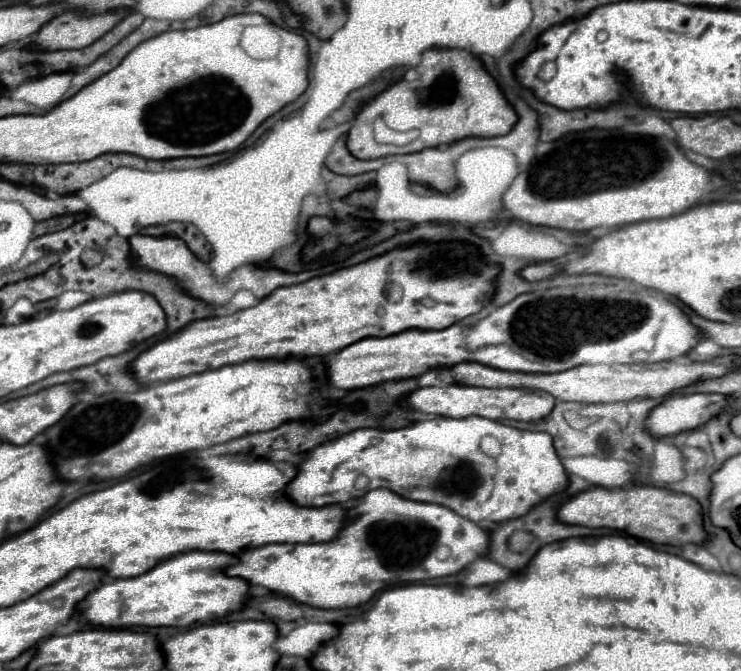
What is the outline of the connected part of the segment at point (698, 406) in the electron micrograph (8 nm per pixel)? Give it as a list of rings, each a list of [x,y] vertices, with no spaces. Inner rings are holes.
[[[673,395],[651,411],[645,429],[653,437],[695,429],[725,405],[723,395]]]

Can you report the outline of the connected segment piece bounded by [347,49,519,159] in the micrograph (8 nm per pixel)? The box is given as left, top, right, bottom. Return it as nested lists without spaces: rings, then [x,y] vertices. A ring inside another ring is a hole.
[[[427,49],[417,65],[419,77],[415,81],[397,81],[369,103],[365,103],[353,119],[347,133],[347,149],[359,159],[379,159],[387,155],[417,153],[441,143],[461,141],[463,137],[499,137],[511,131],[517,111],[505,99],[497,81],[489,75],[483,61],[467,49]],[[381,117],[395,131],[419,129],[419,137],[405,145],[379,145],[373,139],[373,121]]]

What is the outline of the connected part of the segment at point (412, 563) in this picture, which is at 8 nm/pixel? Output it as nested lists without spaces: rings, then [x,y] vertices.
[[[373,489],[369,491],[365,497],[359,499],[359,505],[349,509],[347,515],[351,517],[351,523],[345,525],[345,529],[339,533],[339,537],[335,541],[329,541],[329,543],[297,543],[297,545],[291,545],[291,543],[283,543],[283,545],[265,545],[265,547],[259,547],[259,549],[247,549],[245,553],[239,555],[239,563],[231,565],[225,573],[231,575],[231,577],[243,577],[247,579],[251,585],[263,585],[275,593],[281,593],[281,595],[287,595],[299,603],[305,603],[305,605],[311,605],[311,607],[319,607],[319,609],[345,609],[345,607],[357,607],[357,605],[363,605],[367,603],[377,591],[383,591],[385,587],[389,585],[397,585],[397,583],[411,583],[411,581],[423,581],[423,579],[437,579],[437,577],[445,577],[445,575],[455,575],[459,573],[461,569],[465,569],[467,565],[471,565],[477,557],[485,557],[489,553],[487,545],[489,545],[489,533],[485,529],[481,529],[477,523],[473,521],[467,521],[465,517],[459,517],[455,511],[443,507],[443,505],[435,505],[435,503],[419,503],[419,501],[411,501],[411,499],[405,499],[405,497],[399,497],[397,493],[391,493],[391,489]]]

